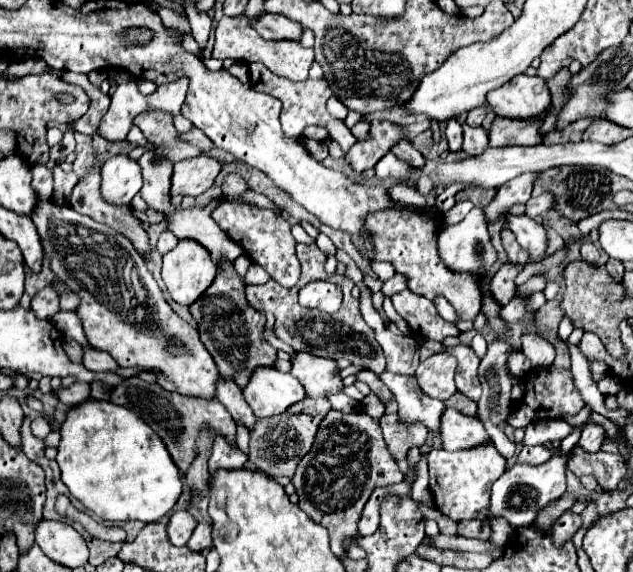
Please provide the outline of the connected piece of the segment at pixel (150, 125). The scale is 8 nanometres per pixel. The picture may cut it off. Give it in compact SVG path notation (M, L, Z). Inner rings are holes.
M146 111L134 119L134 125L144 133L144 137L156 147L156 159L168 159L172 163L196 157L202 151L196 145L186 143L172 121L172 113L164 111Z

